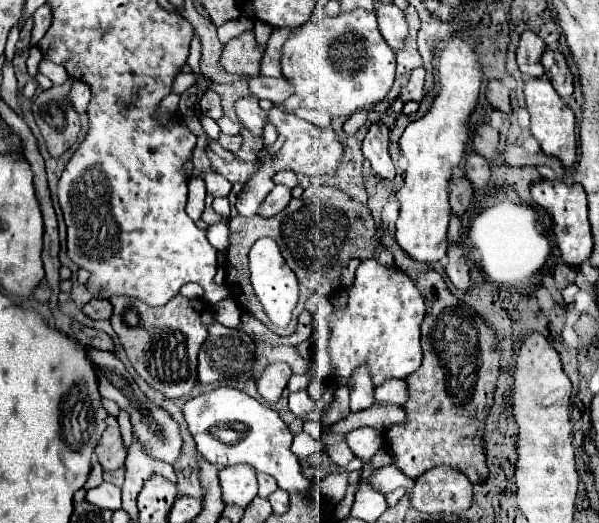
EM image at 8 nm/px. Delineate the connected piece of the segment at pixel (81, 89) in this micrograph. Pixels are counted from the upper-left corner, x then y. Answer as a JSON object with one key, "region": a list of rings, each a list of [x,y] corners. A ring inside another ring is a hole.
{"region":[[[74,81],[72,83],[72,91],[68,93],[68,99],[72,99],[72,107],[76,107],[78,111],[81,131],[78,135],[77,143],[81,143],[84,140],[84,135],[88,130],[88,117],[86,115],[86,107],[88,107],[88,101],[90,101],[90,87],[82,81]]]}

